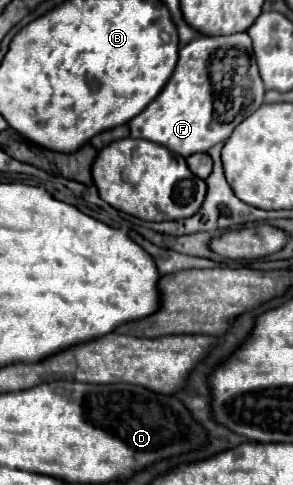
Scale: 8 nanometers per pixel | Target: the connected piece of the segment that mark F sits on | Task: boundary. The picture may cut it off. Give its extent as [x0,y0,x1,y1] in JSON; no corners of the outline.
[129,33,265,157]

